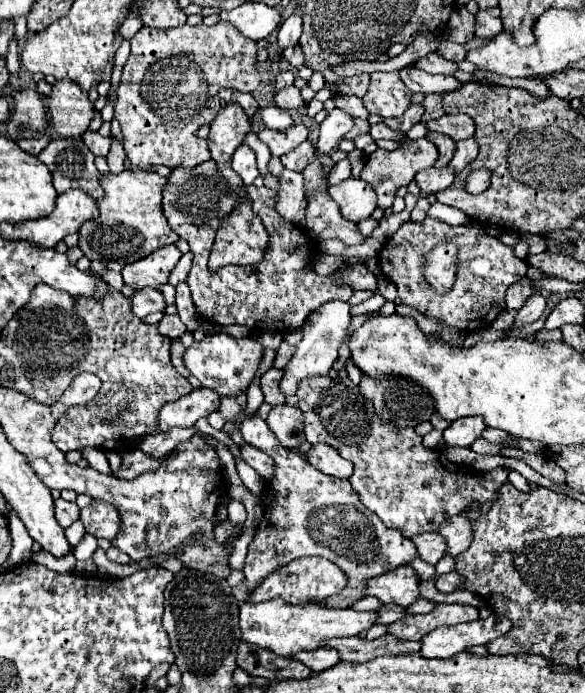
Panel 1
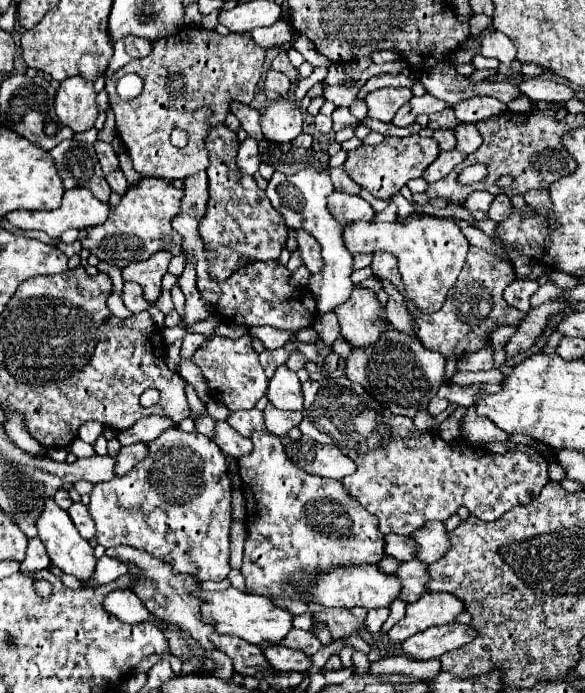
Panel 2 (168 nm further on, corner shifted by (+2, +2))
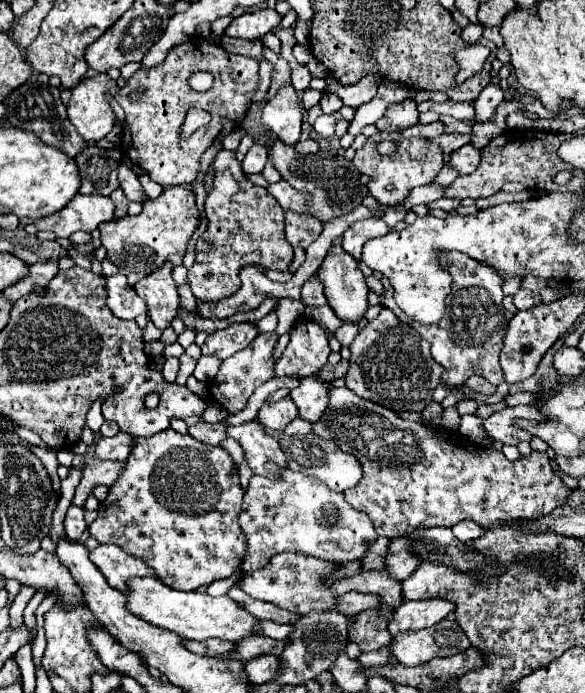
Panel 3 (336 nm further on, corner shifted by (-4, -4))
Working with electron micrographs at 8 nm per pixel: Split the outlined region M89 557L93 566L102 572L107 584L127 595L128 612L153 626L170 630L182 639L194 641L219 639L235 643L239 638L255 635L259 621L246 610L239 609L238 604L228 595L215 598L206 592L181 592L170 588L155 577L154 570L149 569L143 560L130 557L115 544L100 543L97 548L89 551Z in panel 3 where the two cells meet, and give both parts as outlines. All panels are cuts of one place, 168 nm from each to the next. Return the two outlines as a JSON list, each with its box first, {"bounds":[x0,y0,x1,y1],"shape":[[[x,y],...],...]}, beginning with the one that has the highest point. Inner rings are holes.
[{"bounds":[89,543,155,595],"shape":[[[100,543],[97,548],[89,551],[89,557],[93,566],[98,567],[102,572],[107,584],[125,595],[127,595],[127,587],[124,583],[127,578],[142,575],[155,576],[154,570],[149,569],[143,560],[130,557],[115,544]]]},{"bounds":[124,575,259,643],"shape":[[[150,575],[127,578],[124,585],[127,587],[126,608],[130,614],[153,626],[170,630],[182,639],[194,641],[219,639],[235,643],[239,638],[255,635],[255,627],[259,624],[252,614],[239,609],[238,604],[235,604],[228,595],[215,598],[206,592],[203,594],[196,591],[181,592],[166,586],[161,579]]]}]

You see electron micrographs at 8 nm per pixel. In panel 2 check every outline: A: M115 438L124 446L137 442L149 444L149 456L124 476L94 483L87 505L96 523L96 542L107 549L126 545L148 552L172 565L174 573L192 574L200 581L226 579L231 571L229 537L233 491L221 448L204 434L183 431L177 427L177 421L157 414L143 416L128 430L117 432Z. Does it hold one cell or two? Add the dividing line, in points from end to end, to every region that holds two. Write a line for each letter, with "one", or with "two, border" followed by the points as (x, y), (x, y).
A: two, border (176, 427), (170, 427), (148, 443)

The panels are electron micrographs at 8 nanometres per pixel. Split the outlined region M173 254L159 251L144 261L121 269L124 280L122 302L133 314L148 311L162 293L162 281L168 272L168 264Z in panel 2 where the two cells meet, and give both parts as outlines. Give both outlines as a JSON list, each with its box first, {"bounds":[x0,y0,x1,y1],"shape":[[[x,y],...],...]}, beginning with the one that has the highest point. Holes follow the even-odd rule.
[{"bounds":[121,251,173,304],"shape":[[[159,251],[150,255],[144,261],[125,266],[121,269],[124,282],[133,282],[142,287],[144,299],[154,304],[162,293],[162,281],[168,272],[168,264],[173,254],[169,251]]]},{"bounds":[122,282,152,314],"shape":[[[124,282],[122,290],[122,302],[124,306],[133,314],[148,311],[152,303],[144,299],[142,287],[133,282]]]}]

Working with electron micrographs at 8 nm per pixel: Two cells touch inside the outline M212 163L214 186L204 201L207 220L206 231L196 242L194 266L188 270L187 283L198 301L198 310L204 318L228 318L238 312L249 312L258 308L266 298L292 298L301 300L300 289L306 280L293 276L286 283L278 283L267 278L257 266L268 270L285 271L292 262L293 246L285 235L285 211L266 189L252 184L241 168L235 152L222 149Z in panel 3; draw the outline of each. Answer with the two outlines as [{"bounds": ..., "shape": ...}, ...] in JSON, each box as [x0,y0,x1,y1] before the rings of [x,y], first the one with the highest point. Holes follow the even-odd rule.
[{"bounds":[187,149,293,302],"shape":[[[222,149],[211,163],[214,170],[214,186],[204,201],[208,228],[196,242],[194,266],[187,273],[187,283],[190,284],[192,294],[198,302],[223,301],[235,294],[242,287],[241,271],[246,266],[285,271],[293,259],[293,246],[285,235],[285,211],[278,205],[277,200],[270,196],[265,188],[248,180],[235,152]]]},{"bounds":[198,266,306,318],"shape":[[[246,266],[241,271],[242,287],[223,301],[198,302],[198,310],[204,318],[228,318],[238,312],[249,312],[258,308],[266,298],[292,298],[301,300],[300,289],[306,280],[293,276],[286,283],[267,278],[260,269]]]}]

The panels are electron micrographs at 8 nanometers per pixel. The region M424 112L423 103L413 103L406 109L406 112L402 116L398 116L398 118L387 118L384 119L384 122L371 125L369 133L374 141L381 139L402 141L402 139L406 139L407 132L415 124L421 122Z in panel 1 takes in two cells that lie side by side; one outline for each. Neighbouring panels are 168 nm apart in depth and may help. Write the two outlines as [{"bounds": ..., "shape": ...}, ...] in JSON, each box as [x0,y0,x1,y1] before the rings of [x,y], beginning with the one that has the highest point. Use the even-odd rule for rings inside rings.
[{"bounds":[384,103,424,133],"shape":[[[413,103],[406,109],[406,112],[404,112],[402,116],[384,119],[384,124],[389,126],[392,130],[399,131],[399,133],[407,133],[415,126],[415,124],[421,122],[424,112],[423,103]]]},{"bounds":[369,122,407,141],"shape":[[[384,122],[376,125],[371,125],[369,133],[374,141],[381,139],[398,140],[406,139],[407,133],[399,133],[397,130],[390,129]]]}]

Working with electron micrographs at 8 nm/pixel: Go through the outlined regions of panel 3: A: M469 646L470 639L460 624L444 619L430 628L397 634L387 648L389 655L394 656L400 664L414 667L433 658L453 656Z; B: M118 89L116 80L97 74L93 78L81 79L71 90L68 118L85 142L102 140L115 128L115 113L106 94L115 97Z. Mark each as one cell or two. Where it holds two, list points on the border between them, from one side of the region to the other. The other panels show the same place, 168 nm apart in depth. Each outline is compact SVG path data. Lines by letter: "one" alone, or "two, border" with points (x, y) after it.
A: one
B: one

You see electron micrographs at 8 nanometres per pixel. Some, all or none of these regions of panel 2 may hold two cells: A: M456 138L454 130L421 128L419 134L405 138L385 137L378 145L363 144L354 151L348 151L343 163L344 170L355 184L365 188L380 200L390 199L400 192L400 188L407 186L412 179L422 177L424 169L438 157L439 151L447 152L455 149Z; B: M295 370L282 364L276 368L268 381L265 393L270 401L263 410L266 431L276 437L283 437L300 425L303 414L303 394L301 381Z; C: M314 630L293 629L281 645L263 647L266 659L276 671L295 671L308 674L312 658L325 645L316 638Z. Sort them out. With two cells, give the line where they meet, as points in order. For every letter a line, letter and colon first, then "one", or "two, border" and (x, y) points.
A: two, border (418, 134), (431, 137), (438, 144), (439, 150)
B: two, border (269, 403), (280, 409), (298, 409), (300, 411)
C: two, border (282, 644), (294, 649), (301, 649), (310, 656)

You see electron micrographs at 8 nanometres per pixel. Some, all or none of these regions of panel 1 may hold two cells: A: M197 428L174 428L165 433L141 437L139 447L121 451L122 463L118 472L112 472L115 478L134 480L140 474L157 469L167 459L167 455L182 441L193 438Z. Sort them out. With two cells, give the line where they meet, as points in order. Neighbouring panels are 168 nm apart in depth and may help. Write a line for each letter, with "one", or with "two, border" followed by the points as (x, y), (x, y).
A: two, border (139, 447), (147, 455), (156, 458), (166, 457)

